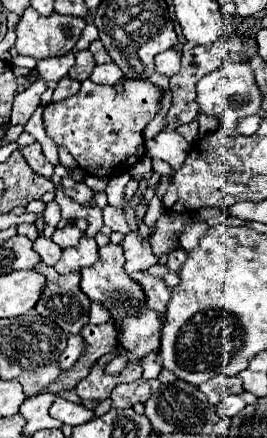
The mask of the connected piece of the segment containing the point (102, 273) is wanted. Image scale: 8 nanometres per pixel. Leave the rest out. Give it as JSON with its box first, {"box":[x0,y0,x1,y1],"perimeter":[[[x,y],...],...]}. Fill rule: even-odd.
{"box":[81,242,163,374],"perimeter":[[[109,242],[107,246],[99,248],[99,260],[93,266],[81,268],[81,290],[91,302],[103,304],[111,312],[111,320],[115,322],[119,330],[117,338],[117,354],[115,358],[105,366],[105,374],[119,374],[129,362],[141,362],[147,354],[159,352],[161,346],[161,328],[163,320],[155,310],[141,310],[141,286],[131,280],[131,276],[123,268],[125,256],[123,246]]]}

